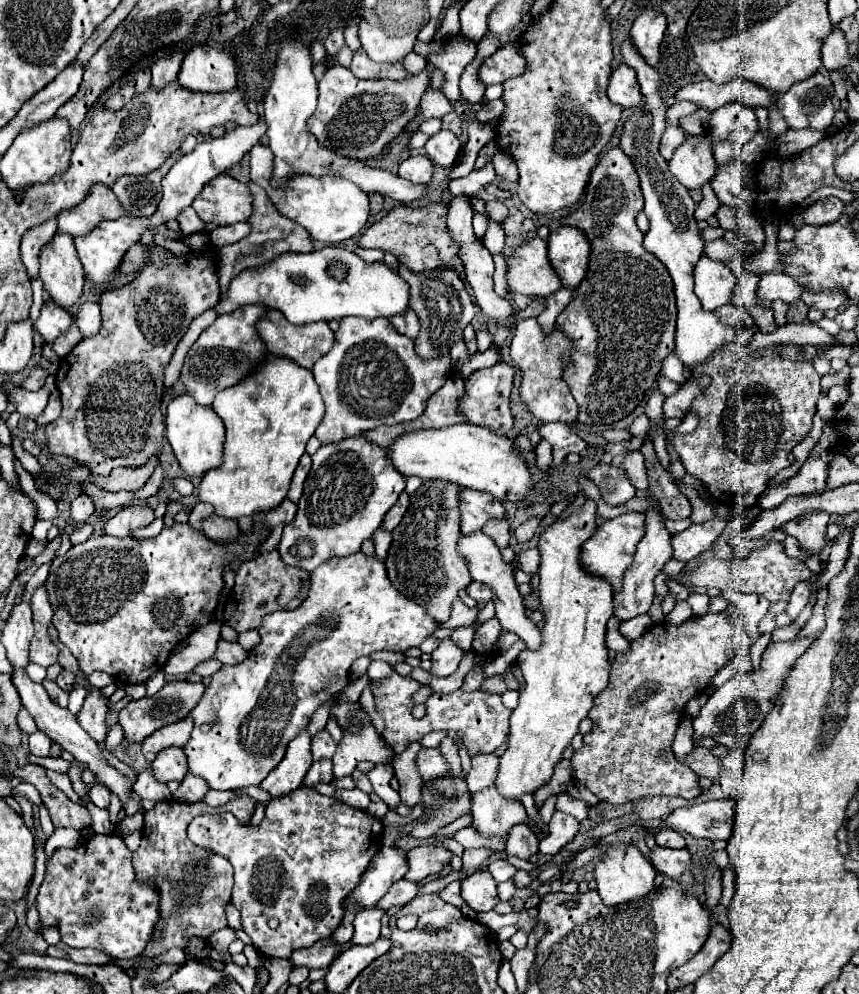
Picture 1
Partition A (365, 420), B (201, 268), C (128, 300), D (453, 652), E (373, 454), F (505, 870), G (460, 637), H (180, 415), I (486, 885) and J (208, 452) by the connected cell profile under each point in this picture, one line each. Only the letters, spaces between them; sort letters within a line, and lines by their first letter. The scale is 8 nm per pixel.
A
B C
D
E
F
G
H J
I

